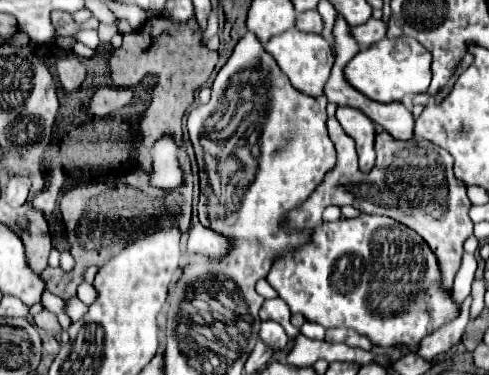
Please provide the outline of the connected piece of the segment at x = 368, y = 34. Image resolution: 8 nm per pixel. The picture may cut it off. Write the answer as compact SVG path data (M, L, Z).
M369 18L365 24L359 24L359 26L351 26L351 36L355 38L355 42L361 46L361 48L367 48L375 42L379 42L381 38L385 38L385 32L387 32L387 26L381 22L381 20L375 20L375 18Z

